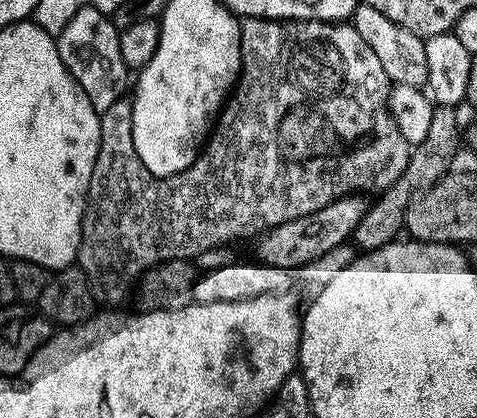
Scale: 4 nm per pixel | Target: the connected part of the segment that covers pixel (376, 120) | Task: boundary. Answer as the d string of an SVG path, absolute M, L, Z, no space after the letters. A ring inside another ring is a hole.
M248 16L239 25L241 30L241 58L243 59L243 68L239 72L239 82L235 86L233 93L228 99L224 109L219 114L218 121L206 141L205 147L200 151L197 159L187 167L184 172L178 172L175 176L154 176L146 166L141 162L141 158L137 158L137 150L133 146L133 106L130 99L124 98L113 102L113 106L109 106L109 110L105 110L99 117L99 129L101 130L101 138L99 139L99 153L97 154L97 162L93 166L93 178L89 182L89 190L87 191L87 208L83 212L83 237L79 243L79 255L77 257L78 267L82 268L85 275L89 278L91 288L95 291L96 301L103 306L119 306L123 299L127 296L127 287L136 283L137 277L146 272L148 268L154 268L157 264L164 264L166 260L191 260L199 256L202 252L207 252L210 248L215 248L218 244L231 244L234 240L243 240L246 236L250 238L258 237L260 234L267 231L269 228L276 228L281 222L289 222L293 218L301 218L305 214L313 214L317 210L321 210L321 206L329 206L333 201L339 200L342 196L351 193L359 194L378 194L384 188L393 186L393 182L397 182L397 178L401 178L401 174L405 170L405 166L411 157L412 146L407 144L405 138L402 137L401 131L395 124L391 111L388 108L388 100L391 96L392 83L390 78L385 74L385 66L381 66L381 62L377 59L377 54L373 54L373 50L369 50L369 46L365 42L365 38L361 38L361 34L357 34L354 23L351 22L332 22L330 20L262 20L256 16Z

